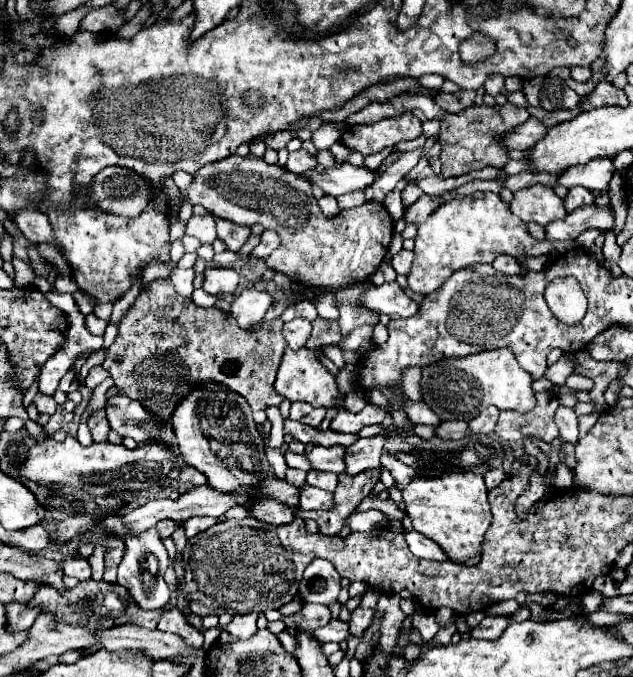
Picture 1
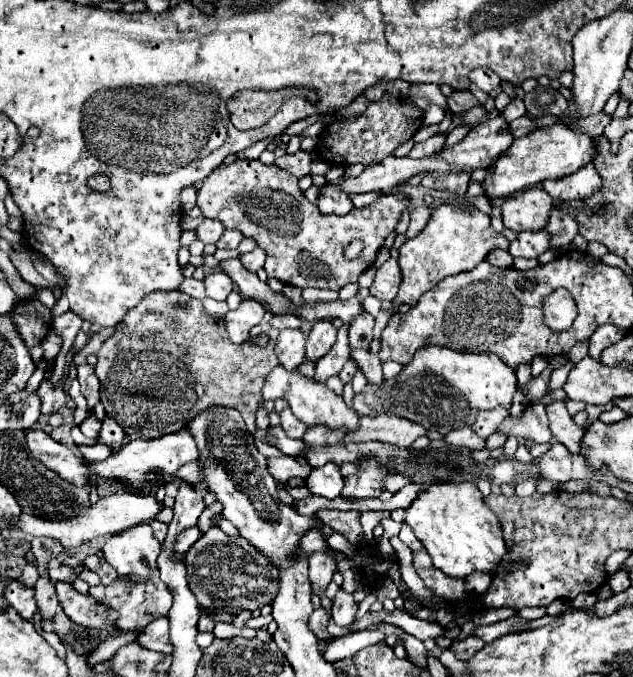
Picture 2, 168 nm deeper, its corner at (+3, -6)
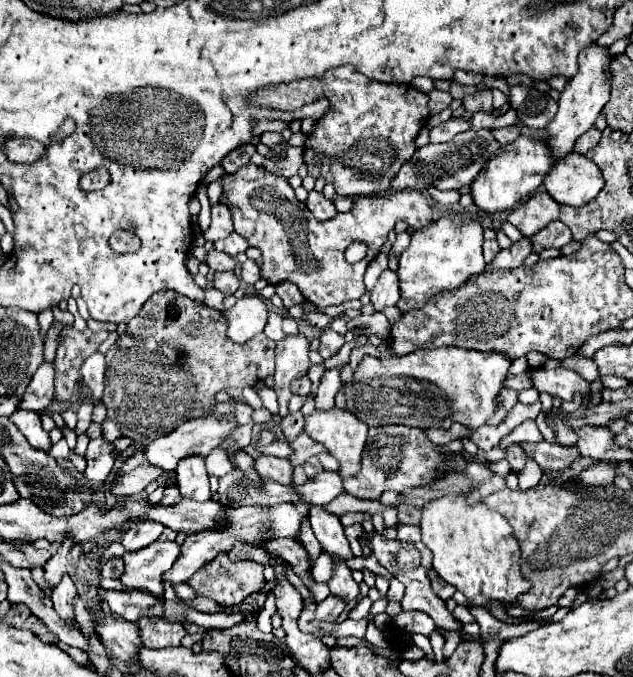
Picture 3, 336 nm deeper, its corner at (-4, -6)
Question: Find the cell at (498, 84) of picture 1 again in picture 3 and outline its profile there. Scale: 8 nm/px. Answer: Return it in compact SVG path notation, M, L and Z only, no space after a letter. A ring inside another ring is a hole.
M460 70L460 72L454 74L454 82L458 82L458 84L474 84L474 86L478 86L478 84L484 82L484 74L478 74L478 72L464 72L464 70Z

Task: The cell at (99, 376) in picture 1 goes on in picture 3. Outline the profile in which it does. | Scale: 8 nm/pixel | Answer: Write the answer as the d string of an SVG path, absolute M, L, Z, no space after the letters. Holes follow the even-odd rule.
M100 352L92 354L82 364L82 368L80 368L82 380L90 388L94 400L100 400L102 398L102 390L104 390L104 370L106 370L106 362L104 362L104 354L100 354Z

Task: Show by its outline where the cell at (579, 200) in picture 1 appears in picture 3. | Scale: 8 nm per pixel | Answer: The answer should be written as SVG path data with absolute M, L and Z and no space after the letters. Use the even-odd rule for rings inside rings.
M556 220L556 222L548 224L546 228L542 228L536 236L532 236L532 246L534 246L534 252L540 254L546 248L562 248L570 240L572 240L570 228L564 222Z

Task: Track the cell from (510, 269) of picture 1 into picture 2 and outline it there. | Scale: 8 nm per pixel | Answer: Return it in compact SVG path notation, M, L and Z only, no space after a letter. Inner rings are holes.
M495 248L493 252L489 252L487 254L487 262L497 266L497 268L509 268L509 266L513 266L513 258L509 256L507 250L501 250L501 248Z

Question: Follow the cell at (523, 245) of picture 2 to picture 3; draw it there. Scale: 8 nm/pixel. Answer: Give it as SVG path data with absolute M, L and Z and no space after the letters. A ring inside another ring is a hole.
M522 238L518 242L514 242L508 250L502 250L494 262L490 264L492 270L498 268L518 268L520 264L524 264L524 260L532 254L532 240L530 238Z

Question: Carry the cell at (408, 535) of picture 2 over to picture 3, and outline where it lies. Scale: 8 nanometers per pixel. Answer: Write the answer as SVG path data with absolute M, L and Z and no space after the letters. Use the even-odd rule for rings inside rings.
M398 524L398 540L400 542L420 542L420 528L418 526L406 526L406 524Z

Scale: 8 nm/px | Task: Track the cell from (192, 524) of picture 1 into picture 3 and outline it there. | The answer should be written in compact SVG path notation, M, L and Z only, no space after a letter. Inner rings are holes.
M154 542L148 548L142 548L140 552L126 552L122 556L124 560L124 574L122 574L122 584L130 586L134 590L150 592L152 596L162 594L162 584L160 576L180 556L180 544L174 542Z

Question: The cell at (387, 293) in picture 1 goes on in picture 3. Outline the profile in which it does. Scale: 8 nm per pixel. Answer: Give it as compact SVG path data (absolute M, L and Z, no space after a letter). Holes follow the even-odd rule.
M218 250L208 252L206 264L210 266L210 270L220 270L220 272L234 272L236 270L236 260L224 252L218 252Z

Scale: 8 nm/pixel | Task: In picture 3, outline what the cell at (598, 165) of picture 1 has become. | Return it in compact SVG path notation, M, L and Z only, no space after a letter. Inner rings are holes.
M570 152L564 160L554 164L544 178L544 186L558 204L584 206L604 188L604 178L592 160L584 154Z

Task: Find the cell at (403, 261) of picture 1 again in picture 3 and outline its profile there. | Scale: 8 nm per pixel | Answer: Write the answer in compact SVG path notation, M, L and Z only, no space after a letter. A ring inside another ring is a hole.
M384 270L380 274L376 286L372 288L372 304L380 312L386 306L396 306L398 298L400 298L400 288L398 288L398 280L396 280L396 272Z

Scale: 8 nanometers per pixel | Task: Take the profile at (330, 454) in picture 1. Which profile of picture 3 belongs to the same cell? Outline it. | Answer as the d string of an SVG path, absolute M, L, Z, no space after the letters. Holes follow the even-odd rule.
M260 456L260 458L256 458L256 470L262 478L270 478L270 480L276 480L280 484L292 484L294 466L288 458Z

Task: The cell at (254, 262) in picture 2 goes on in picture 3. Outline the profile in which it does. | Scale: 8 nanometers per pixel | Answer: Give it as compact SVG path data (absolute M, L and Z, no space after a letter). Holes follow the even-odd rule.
M246 260L242 264L242 280L246 284L254 284L256 280L260 280L260 266L256 264L256 260Z

